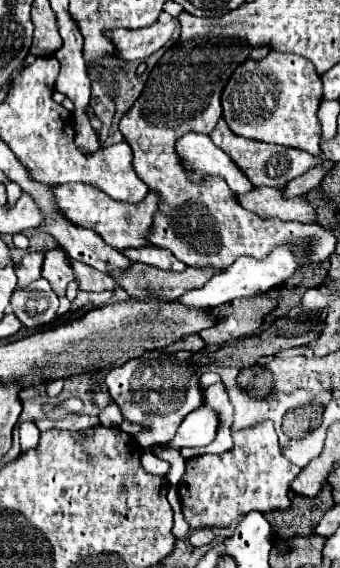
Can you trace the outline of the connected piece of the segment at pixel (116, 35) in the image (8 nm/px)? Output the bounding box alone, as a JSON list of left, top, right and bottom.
[111,18,177,60]

